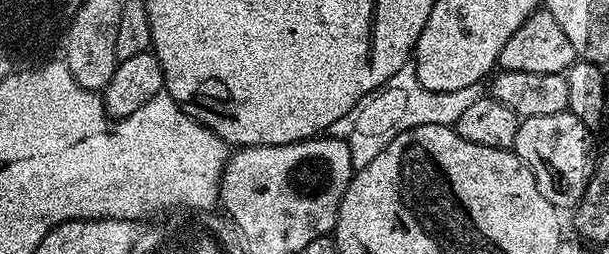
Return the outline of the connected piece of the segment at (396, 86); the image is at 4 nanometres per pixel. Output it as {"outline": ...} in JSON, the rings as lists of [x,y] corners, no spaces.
{"outline":[[[413,66],[401,67],[383,87],[377,87],[372,93],[360,97],[340,121],[331,125],[329,134],[336,139],[343,139],[350,147],[352,165],[355,169],[368,165],[376,153],[380,153],[402,131],[416,125],[444,125],[453,127],[454,122],[465,113],[477,99],[483,98],[484,91],[479,85],[468,85],[468,89],[456,89],[452,93],[424,89],[416,77]]]}

